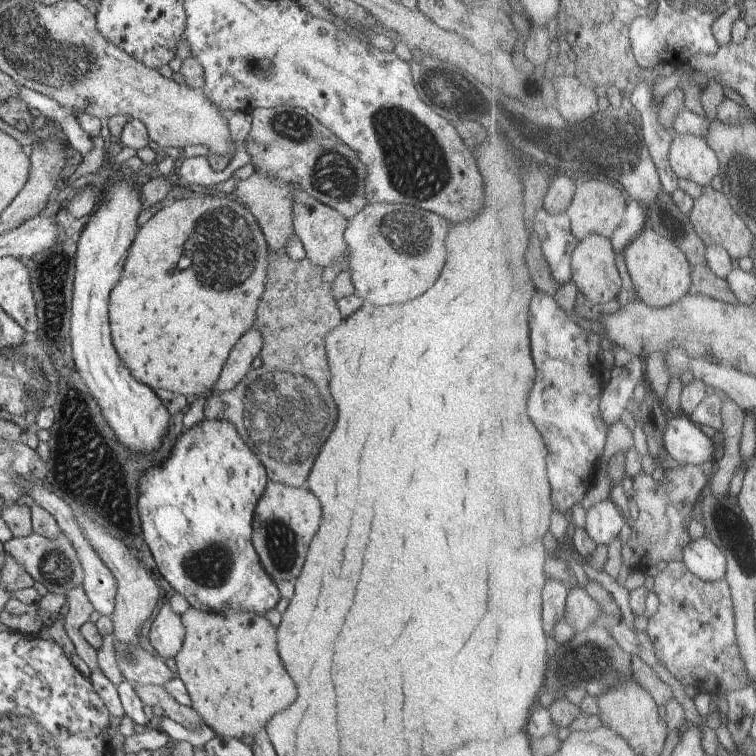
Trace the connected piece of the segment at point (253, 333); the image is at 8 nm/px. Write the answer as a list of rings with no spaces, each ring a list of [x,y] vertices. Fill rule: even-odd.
[[[252,326],[233,346],[223,366],[219,382],[215,384],[213,389],[218,388],[222,392],[234,390],[248,374],[248,371],[252,369],[254,358],[263,355],[264,344],[265,340],[261,330]]]

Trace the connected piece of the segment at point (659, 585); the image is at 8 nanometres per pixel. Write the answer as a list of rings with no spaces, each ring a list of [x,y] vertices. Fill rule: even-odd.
[[[685,560],[674,561],[658,574],[654,590],[660,593],[662,606],[660,612],[650,618],[648,634],[656,643],[658,656],[680,680],[692,685],[692,676],[696,674],[704,674],[706,678],[716,676],[718,680],[722,680],[728,691],[741,691],[755,683],[743,655],[738,634],[737,604],[732,585],[727,578],[707,581],[692,572]]]

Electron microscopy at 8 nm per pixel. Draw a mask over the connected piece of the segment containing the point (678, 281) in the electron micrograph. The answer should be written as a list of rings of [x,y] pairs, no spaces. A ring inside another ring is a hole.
[[[647,229],[631,244],[624,254],[626,264],[640,299],[658,308],[669,307],[683,300],[692,290],[694,268],[680,242],[673,241],[656,229]]]

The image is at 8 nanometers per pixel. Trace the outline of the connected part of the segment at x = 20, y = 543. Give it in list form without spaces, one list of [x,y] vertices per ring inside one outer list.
[[[36,532],[25,537],[12,537],[3,542],[8,555],[24,568],[36,582],[44,584],[50,592],[62,593],[83,581],[83,568],[78,560],[77,552],[69,538],[61,532],[55,539],[47,539]]]

